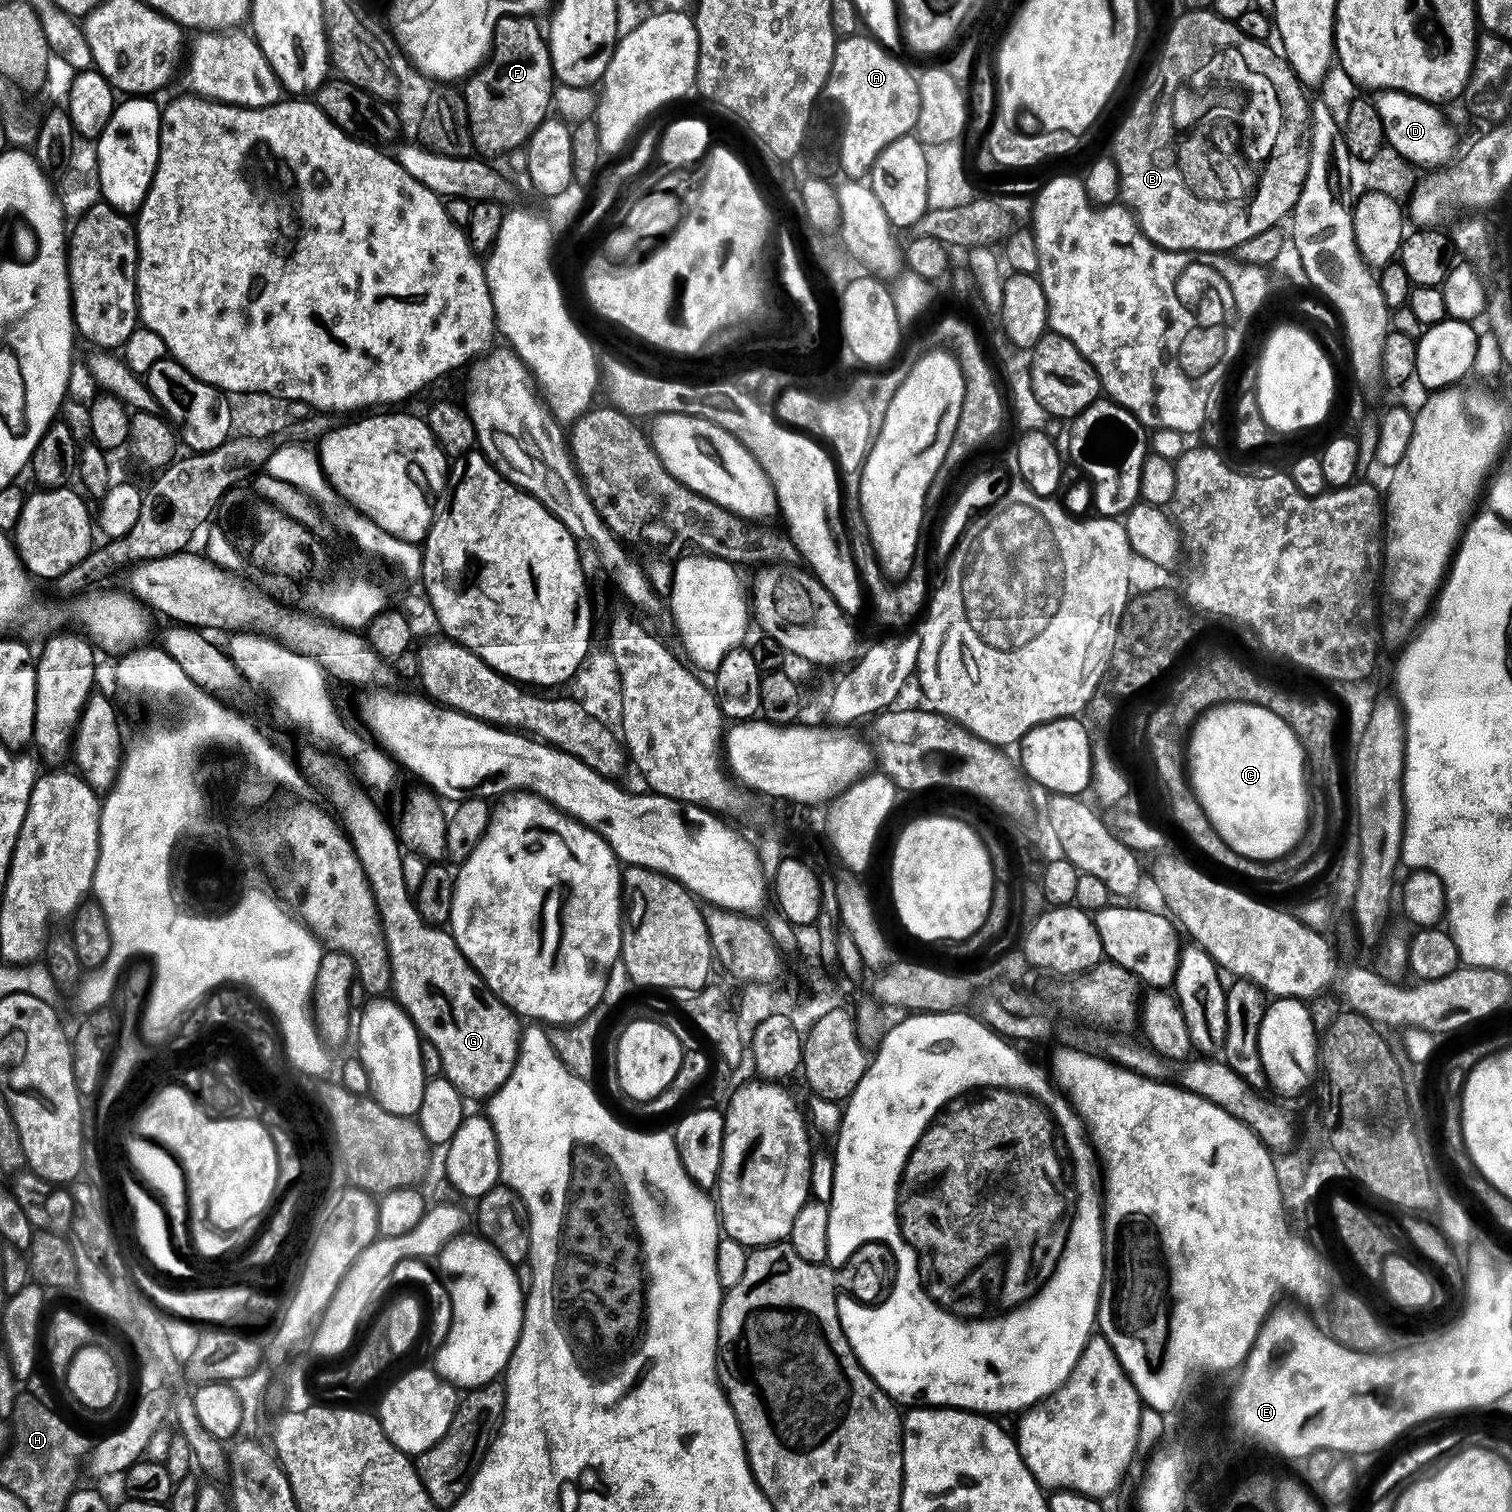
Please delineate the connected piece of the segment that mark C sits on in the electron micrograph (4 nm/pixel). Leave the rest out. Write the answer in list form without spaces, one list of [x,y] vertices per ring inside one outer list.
[[[1224,704],[1221,708],[1214,708],[1212,711],[1201,716],[1196,727],[1190,733],[1190,743],[1186,748],[1186,756],[1190,761],[1190,779],[1192,788],[1196,791],[1196,798],[1202,802],[1202,806],[1208,815],[1208,823],[1216,827],[1216,832],[1224,839],[1239,856],[1248,860],[1271,862],[1282,860],[1288,857],[1299,847],[1307,835],[1310,825],[1310,813],[1313,810],[1313,793],[1308,792],[1308,776],[1310,778],[1310,761],[1306,755],[1305,745],[1301,737],[1294,734],[1284,719],[1272,712],[1271,707],[1250,706],[1249,704]]]

